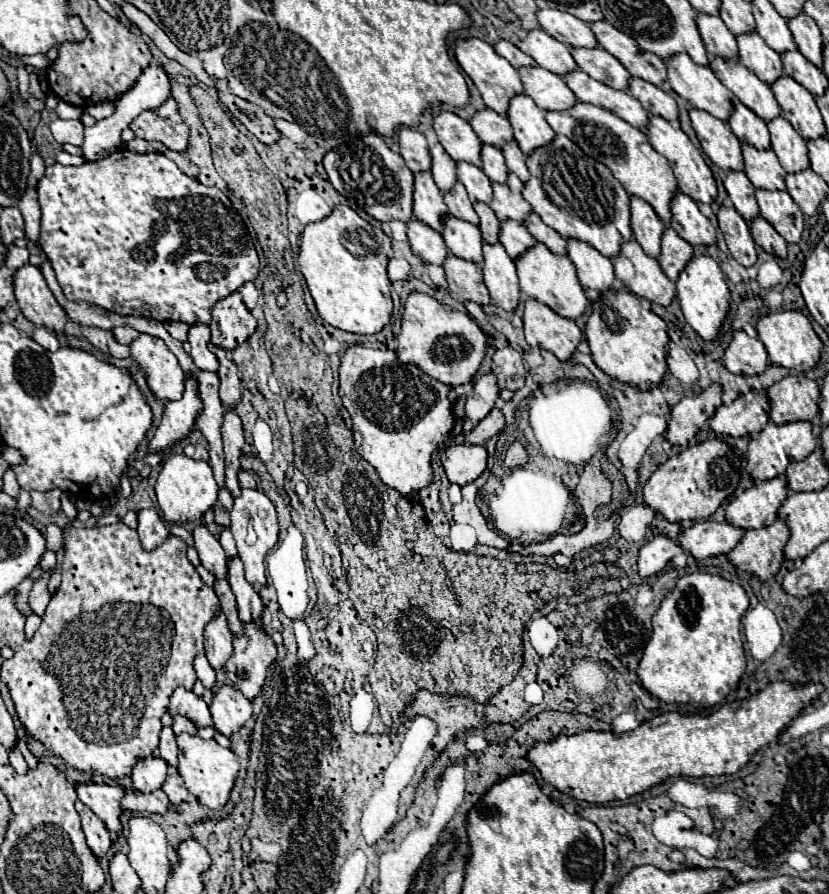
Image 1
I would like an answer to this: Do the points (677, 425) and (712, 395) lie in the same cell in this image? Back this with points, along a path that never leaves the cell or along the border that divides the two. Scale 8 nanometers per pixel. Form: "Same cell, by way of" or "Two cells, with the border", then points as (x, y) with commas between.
Same cell, by way of (694, 409)

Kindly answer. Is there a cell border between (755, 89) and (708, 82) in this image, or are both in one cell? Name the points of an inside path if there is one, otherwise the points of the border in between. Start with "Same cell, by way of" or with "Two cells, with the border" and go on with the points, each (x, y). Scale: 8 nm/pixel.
Two cells, with the border (709, 66), (714, 70), (716, 77), (732, 91), (736, 99)

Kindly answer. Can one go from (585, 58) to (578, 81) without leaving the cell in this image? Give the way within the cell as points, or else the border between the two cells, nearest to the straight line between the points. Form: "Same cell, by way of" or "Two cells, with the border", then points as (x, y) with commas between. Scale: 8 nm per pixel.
Two cells, with the border (579, 70), (590, 75), (592, 79), (612, 87), (612, 89), (627, 91)

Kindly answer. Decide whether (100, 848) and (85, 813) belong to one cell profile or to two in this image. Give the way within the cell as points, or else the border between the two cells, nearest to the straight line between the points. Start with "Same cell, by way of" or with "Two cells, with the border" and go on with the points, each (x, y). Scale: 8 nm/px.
Same cell, by way of (89, 833)

